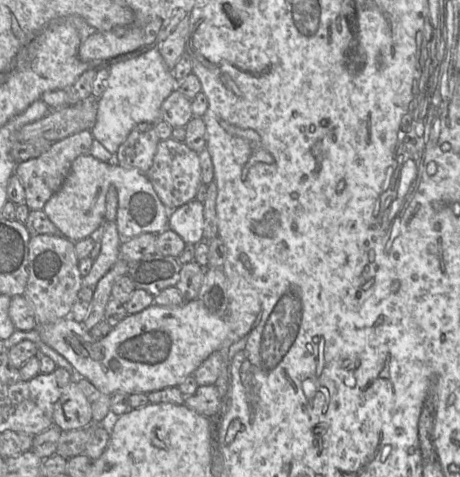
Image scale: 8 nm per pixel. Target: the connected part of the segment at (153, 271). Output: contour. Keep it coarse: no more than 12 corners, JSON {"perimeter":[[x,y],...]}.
{"perimeter":[[154,253],[129,263],[135,289],[155,296],[177,284],[176,257]]}

